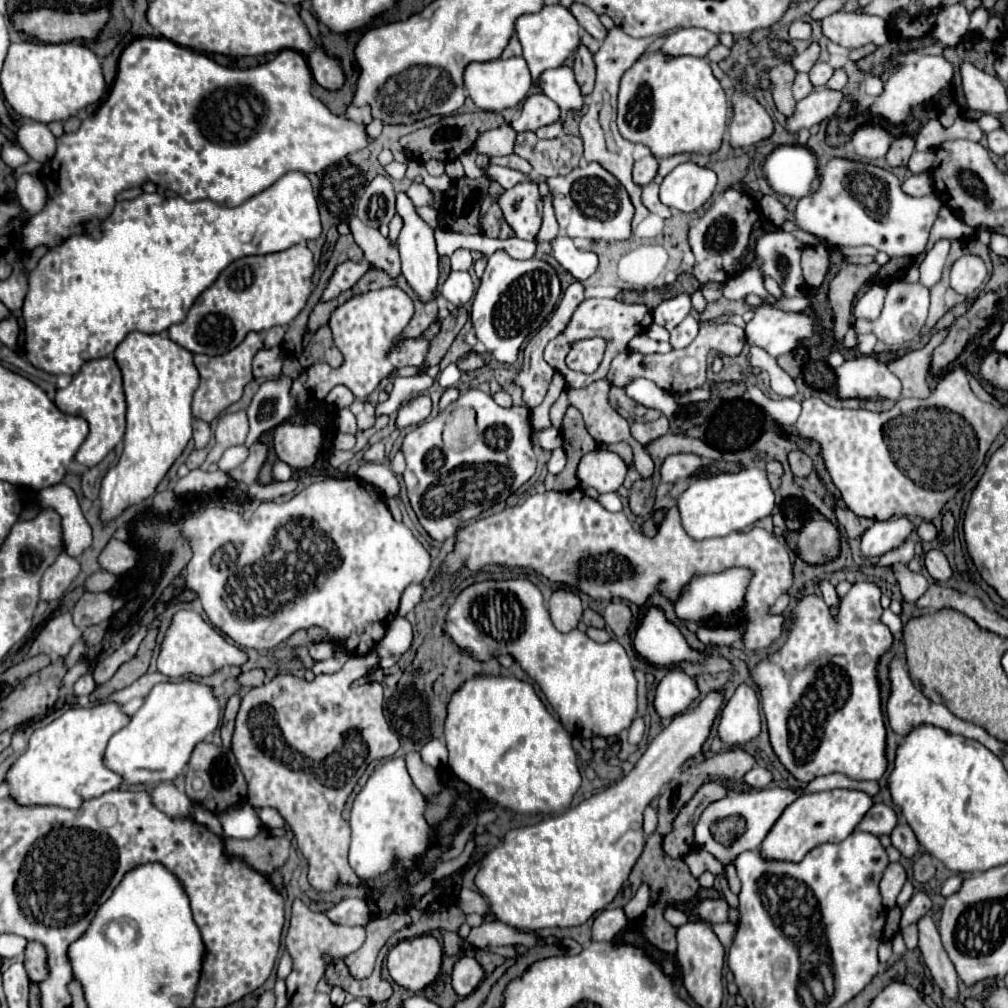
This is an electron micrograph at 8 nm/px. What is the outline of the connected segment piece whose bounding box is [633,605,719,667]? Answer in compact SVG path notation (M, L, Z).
M647 605L647 609L645 609L641 621L639 621L639 627L637 627L635 635L633 635L633 647L653 667L669 667L669 665L673 665L677 661L689 661L693 665L701 665L701 663L707 661L707 657L711 657L719 649L717 645L705 645L703 651L693 649L685 641L685 635L679 631L679 627L675 623L671 623L665 617L665 611L657 609L655 605Z

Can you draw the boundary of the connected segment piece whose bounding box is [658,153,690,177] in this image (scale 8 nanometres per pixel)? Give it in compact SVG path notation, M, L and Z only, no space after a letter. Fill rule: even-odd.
M682 153L671 157L663 158L659 161L658 175L665 177L677 165L684 163L690 159L690 154Z

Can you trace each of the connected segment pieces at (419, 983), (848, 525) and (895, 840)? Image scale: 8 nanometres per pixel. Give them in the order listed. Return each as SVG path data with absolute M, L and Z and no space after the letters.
M433 935L405 939L397 943L391 951L421 951L413 953L411 967L399 967L399 977L395 977L395 985L399 987L416 993L429 987L441 973L443 947Z
M833 505L833 513L837 517L837 521L845 527L849 537L859 537L867 527L871 527L875 521L873 519L865 519L865 517L857 517L855 513L851 513L849 509L843 509L839 505Z
M897 825L893 831L891 831L891 843L893 847L897 847L901 851L903 857L911 859L917 851L919 851L919 843L917 843L917 837L913 835L911 827L909 825Z

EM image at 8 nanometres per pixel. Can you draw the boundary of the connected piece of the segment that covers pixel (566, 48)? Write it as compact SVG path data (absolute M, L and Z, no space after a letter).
M545 5L539 13L529 13L529 15L521 15L515 23L515 31L517 37L523 45L523 59L529 65L533 84L539 86L539 75L545 69L553 69L553 67L561 67L563 61L577 51L577 47L581 45L579 41L579 23L577 19L573 19L571 11L563 5Z

